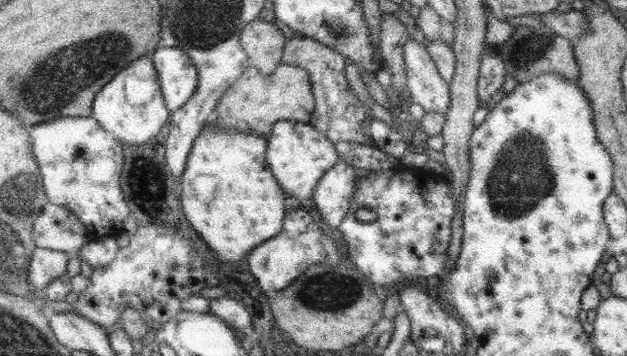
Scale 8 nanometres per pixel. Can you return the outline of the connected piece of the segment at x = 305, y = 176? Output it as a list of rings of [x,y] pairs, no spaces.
[[[279,120],[268,140],[268,164],[280,186],[298,201],[312,199],[320,179],[341,160],[335,142],[310,123]]]

